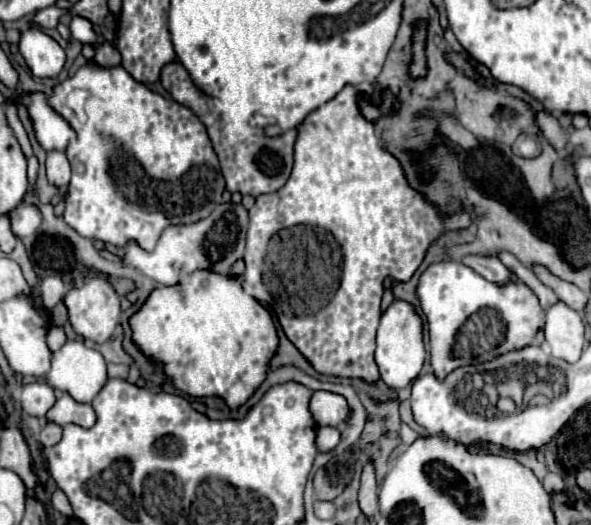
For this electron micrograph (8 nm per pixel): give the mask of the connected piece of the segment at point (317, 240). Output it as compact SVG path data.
M345 86L333 100L319 106L315 112L311 112L305 118L305 122L301 122L299 138L295 142L295 166L293 166L293 172L291 172L289 180L285 182L285 186L273 194L259 196L255 200L253 208L249 210L247 248L245 248L245 256L243 256L243 260L245 260L243 286L245 286L245 290L249 290L253 294L253 298L257 298L261 304L267 304L275 312L285 336L301 350L301 354L313 364L313 368L317 372L345 376L345 378L363 378L365 382L375 382L375 380L379 380L379 370L373 360L373 350L375 350L375 330L377 330L379 318L381 318L379 304L381 304L381 296L383 296L383 280L387 276L395 278L395 280L409 280L415 270L419 268L427 246L435 238L439 238L447 228L465 228L473 218L475 218L473 214L459 214L459 216L451 216L451 218L443 220L443 216L439 214L439 210L435 206L427 204L421 194L417 194L415 190L409 188L409 184L403 176L401 164L397 162L397 158L393 158L389 152L385 152L381 148L381 140L377 136L375 126L361 116L359 106L355 104L355 88Z

